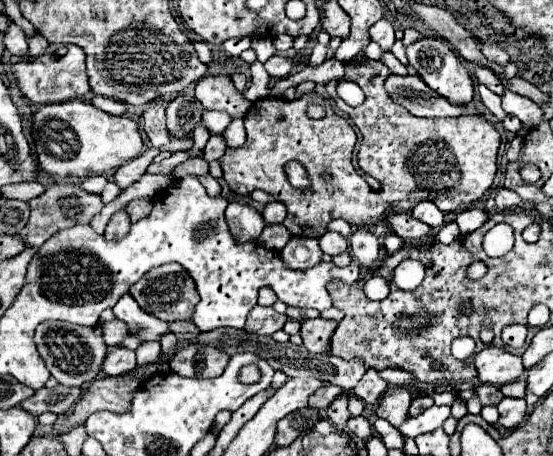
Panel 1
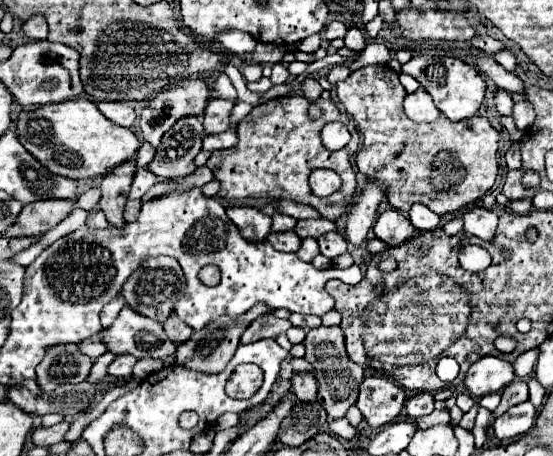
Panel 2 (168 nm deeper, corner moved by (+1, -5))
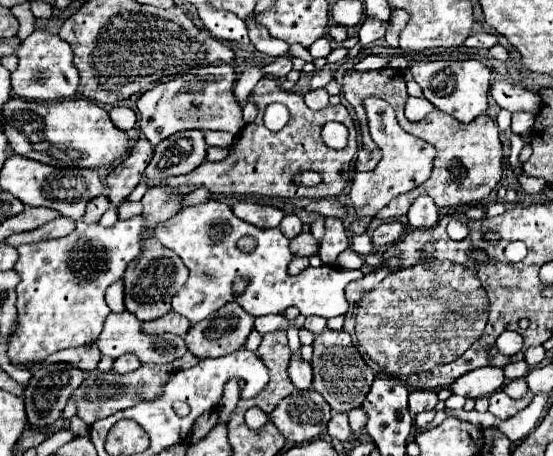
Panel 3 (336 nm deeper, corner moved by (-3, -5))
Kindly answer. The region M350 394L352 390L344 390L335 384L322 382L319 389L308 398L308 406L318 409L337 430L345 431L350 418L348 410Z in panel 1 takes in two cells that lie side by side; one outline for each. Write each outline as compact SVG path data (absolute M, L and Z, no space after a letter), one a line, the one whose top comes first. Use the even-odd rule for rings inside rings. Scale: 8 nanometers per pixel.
M322 382L319 389L314 391L313 394L308 398L308 406L311 408L318 409L323 414L327 407L330 407L336 397L339 397L341 393L344 393L344 389L332 384Z
M344 390L339 397L336 397L330 407L323 412L324 417L328 418L337 430L345 431L346 424L350 418L348 404L352 390Z

